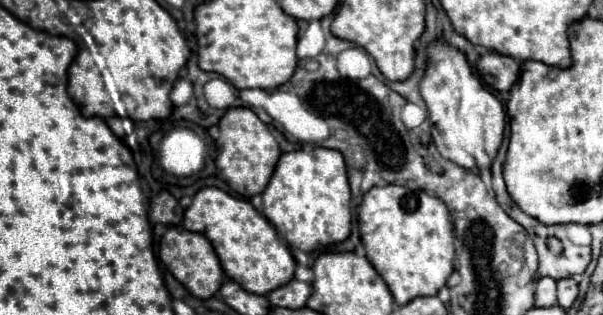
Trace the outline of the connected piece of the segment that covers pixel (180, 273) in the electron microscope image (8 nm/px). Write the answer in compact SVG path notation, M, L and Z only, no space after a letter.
M175 225L175 227L167 229L167 233L163 235L159 247L161 247L159 249L159 259L163 261L163 265L195 297L209 299L217 293L219 285L223 283L223 269L221 269L221 263L217 259L217 253L215 253L213 245L207 241L207 237L203 233L193 233L193 231L183 229L183 225Z

